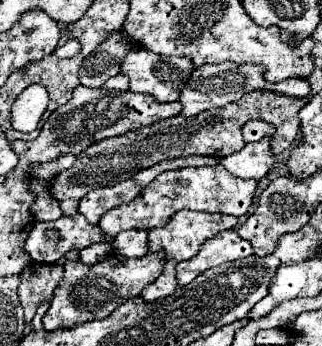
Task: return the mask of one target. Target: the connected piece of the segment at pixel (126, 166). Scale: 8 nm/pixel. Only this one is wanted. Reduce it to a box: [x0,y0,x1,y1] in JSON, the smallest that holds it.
[51,90,306,216]

